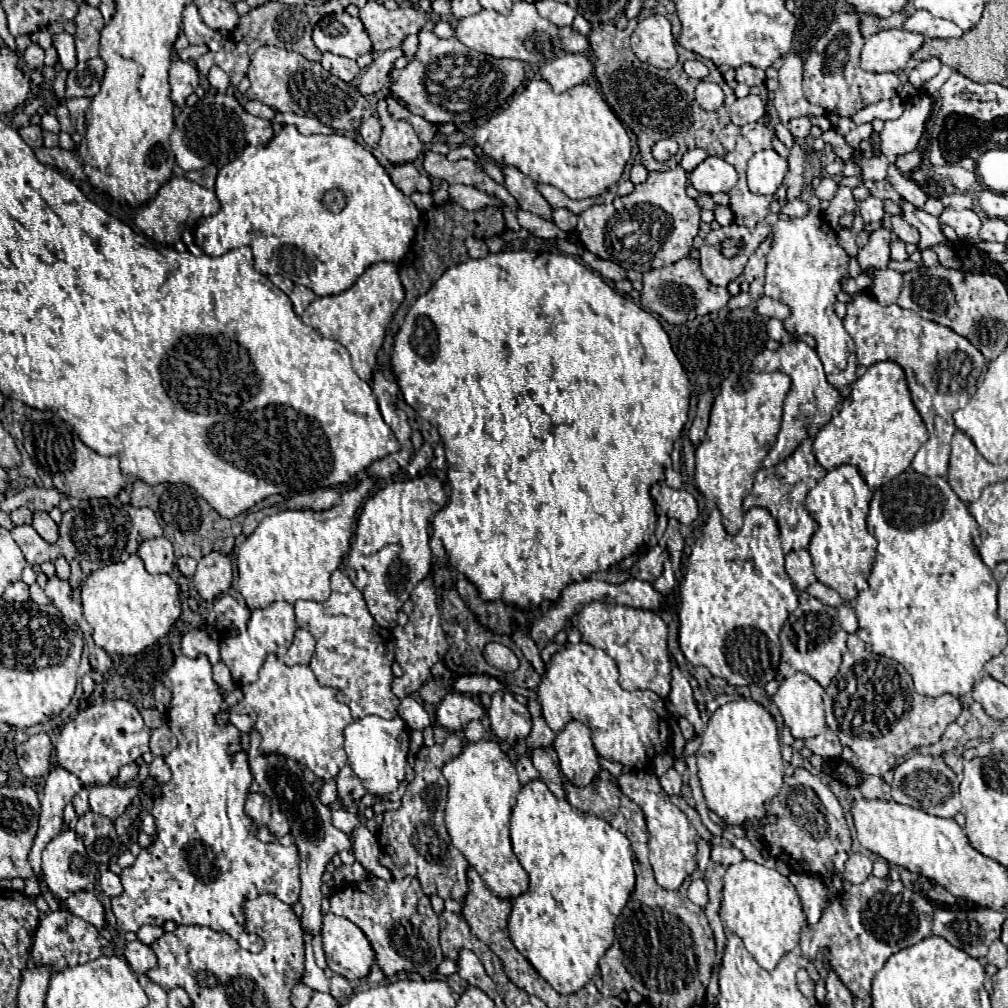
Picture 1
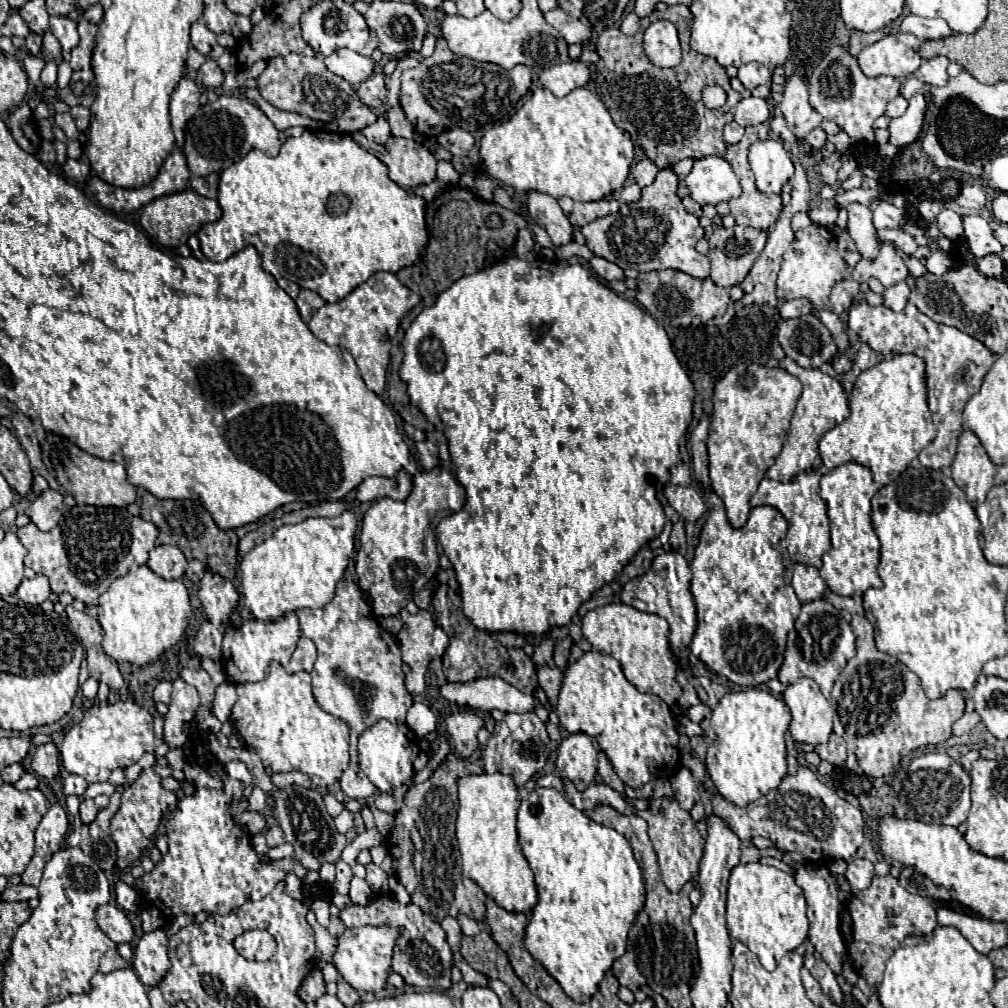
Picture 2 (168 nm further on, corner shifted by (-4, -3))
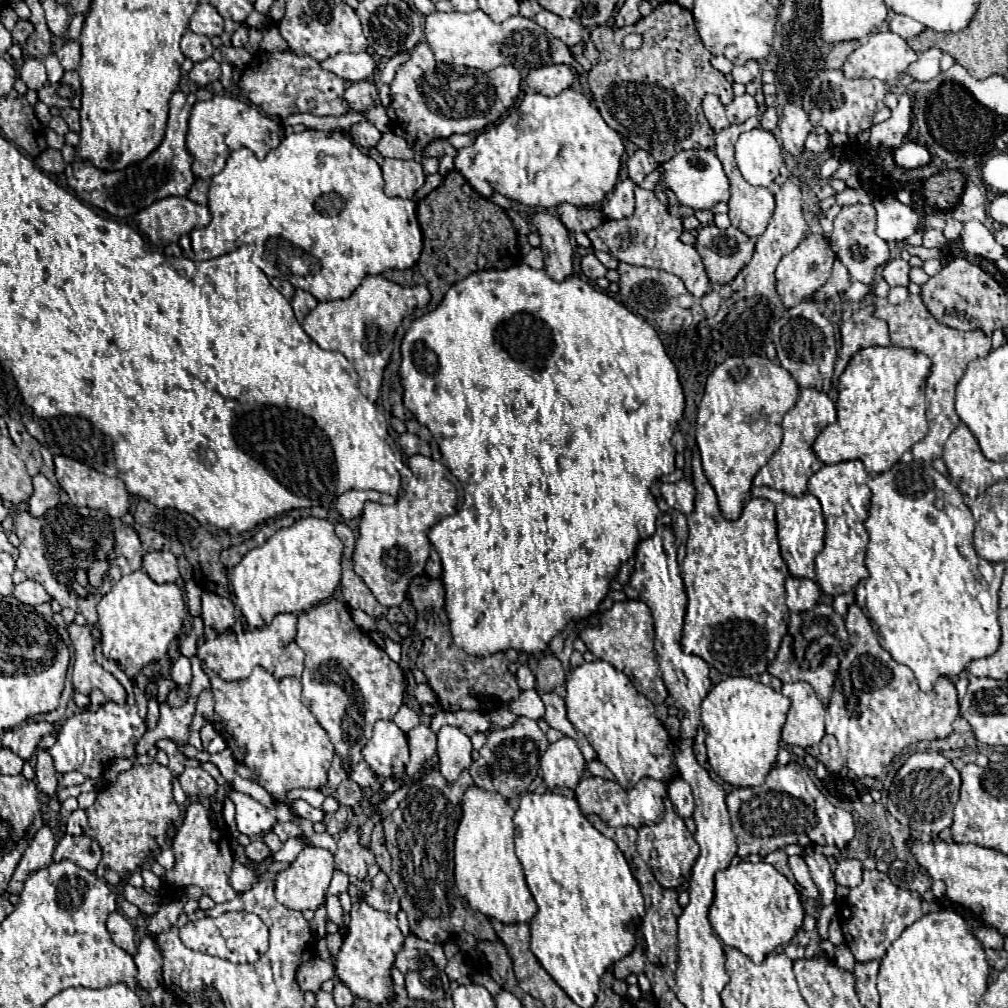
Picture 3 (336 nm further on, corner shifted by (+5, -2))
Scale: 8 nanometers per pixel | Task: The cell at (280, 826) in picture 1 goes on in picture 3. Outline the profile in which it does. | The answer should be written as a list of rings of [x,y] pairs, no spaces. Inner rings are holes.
[[[255,839],[255,841],[251,841],[251,843],[245,847],[245,853],[247,853],[247,857],[249,857],[251,861],[261,861],[261,859],[265,859],[265,857],[271,855],[271,849],[263,843],[263,839]]]

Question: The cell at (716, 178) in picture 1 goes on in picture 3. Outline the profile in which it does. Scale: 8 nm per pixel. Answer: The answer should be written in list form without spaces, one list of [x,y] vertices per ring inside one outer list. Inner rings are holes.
[[[681,151],[675,155],[675,159],[663,163],[661,171],[667,187],[677,195],[681,205],[693,209],[711,209],[715,203],[729,199],[729,179],[713,151]]]

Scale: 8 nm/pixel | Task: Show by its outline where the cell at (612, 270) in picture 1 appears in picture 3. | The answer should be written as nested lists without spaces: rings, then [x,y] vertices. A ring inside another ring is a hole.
[[[595,255],[583,257],[583,259],[581,259],[581,269],[583,269],[585,277],[589,277],[589,279],[593,279],[593,281],[607,275],[607,267],[605,267]]]

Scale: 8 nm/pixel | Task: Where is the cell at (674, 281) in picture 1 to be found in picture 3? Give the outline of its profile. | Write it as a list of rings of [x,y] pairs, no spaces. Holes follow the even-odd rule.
[[[619,263],[619,275],[621,275],[621,281],[619,281],[619,295],[623,299],[623,305],[641,315],[643,319],[647,319],[649,323],[655,323],[661,331],[665,333],[673,333],[673,331],[679,331],[679,329],[687,329],[689,325],[693,325],[695,321],[703,319],[703,317],[711,317],[719,311],[719,293],[717,289],[709,291],[707,295],[703,295],[701,299],[699,297],[693,297],[685,289],[683,281],[667,271],[661,271],[661,269],[647,269],[647,267],[635,267],[635,265],[627,265],[627,263]]]

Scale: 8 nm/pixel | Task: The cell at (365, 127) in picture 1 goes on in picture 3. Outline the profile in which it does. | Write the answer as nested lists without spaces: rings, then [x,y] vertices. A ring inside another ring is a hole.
[[[363,121],[363,123],[353,125],[349,133],[351,133],[353,141],[355,141],[357,145],[365,147],[365,149],[375,147],[375,145],[379,143],[379,139],[381,139],[381,133],[377,131],[377,127],[375,127],[373,123],[369,123],[369,121]]]

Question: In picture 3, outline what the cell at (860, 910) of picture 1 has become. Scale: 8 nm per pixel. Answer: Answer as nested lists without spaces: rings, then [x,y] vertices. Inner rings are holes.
[[[877,869],[863,871],[863,883],[855,889],[851,889],[849,897],[845,897],[839,903],[839,915],[841,915],[841,929],[845,935],[845,943],[851,949],[857,963],[869,963],[879,961],[891,943],[901,935],[903,929],[907,929],[911,923],[923,917],[921,911],[921,897],[909,891],[903,891],[895,887],[889,877]]]

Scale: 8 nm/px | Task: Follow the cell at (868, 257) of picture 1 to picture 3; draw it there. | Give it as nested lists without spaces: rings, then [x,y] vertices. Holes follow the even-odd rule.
[[[901,257],[891,259],[881,267],[881,277],[893,287],[893,285],[907,285],[909,283],[909,263]]]

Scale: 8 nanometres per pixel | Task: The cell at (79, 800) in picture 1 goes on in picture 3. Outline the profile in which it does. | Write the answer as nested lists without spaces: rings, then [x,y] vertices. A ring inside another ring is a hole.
[[[77,809],[69,815],[66,824],[66,832],[71,835],[81,835],[87,826],[87,815],[83,809]]]

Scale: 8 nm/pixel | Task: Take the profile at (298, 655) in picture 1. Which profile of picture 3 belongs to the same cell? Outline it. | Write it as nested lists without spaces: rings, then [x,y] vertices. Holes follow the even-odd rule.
[[[293,641],[293,643],[289,643],[287,647],[285,647],[285,651],[283,651],[283,655],[281,655],[281,659],[279,659],[279,663],[277,663],[277,667],[275,667],[275,671],[273,671],[273,675],[277,677],[277,679],[281,679],[281,677],[301,677],[301,673],[303,673],[303,657],[305,657],[305,653],[303,653],[303,649]]]

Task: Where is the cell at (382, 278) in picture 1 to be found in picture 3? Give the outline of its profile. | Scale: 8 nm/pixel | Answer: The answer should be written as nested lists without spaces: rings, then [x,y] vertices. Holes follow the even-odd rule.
[[[367,275],[351,297],[319,303],[301,323],[303,331],[321,349],[339,351],[353,363],[359,375],[359,389],[369,401],[375,401],[379,397],[383,371],[393,351],[395,329],[409,313],[409,299],[405,293],[409,293],[405,287],[387,281],[381,275]]]

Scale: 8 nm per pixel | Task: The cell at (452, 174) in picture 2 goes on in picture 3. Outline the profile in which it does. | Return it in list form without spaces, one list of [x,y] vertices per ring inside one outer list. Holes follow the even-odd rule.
[[[421,41],[411,59],[403,63],[391,83],[389,127],[395,135],[403,137],[415,151],[415,161],[425,169],[425,175],[438,172],[438,159],[425,159],[423,149],[427,143],[449,137],[451,133],[473,133],[495,123],[519,95],[521,75],[513,65],[497,67],[489,73],[469,67],[451,67],[433,57],[431,47]]]

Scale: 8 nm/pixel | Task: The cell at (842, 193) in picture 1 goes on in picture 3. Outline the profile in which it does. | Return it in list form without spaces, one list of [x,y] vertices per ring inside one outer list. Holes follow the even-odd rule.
[[[873,205],[841,207],[833,225],[835,227],[833,227],[833,233],[829,237],[829,243],[831,243],[831,249],[835,251],[837,259],[841,259],[843,265],[849,269],[849,279],[871,285],[875,279],[877,267],[885,265],[891,257],[887,243],[875,233],[875,209],[873,209]]]

